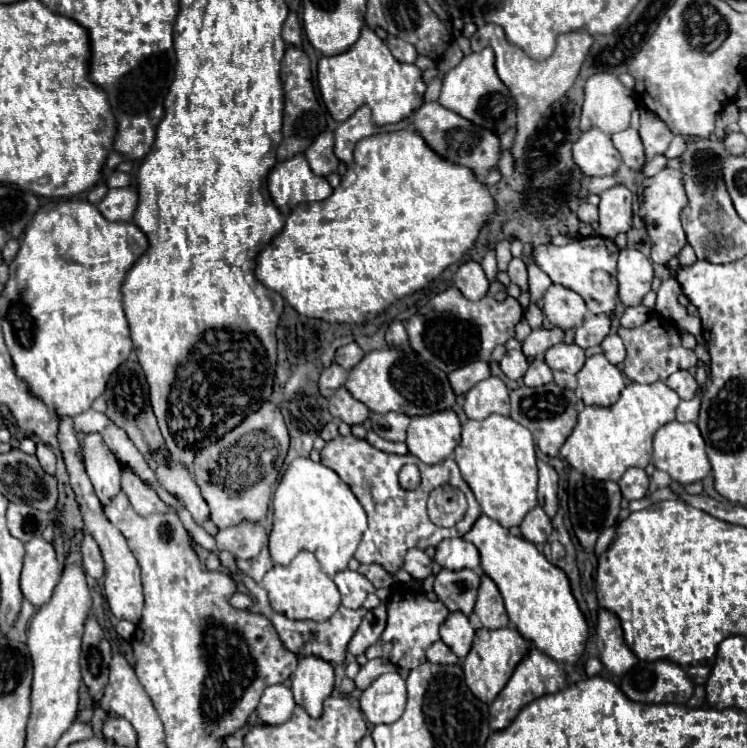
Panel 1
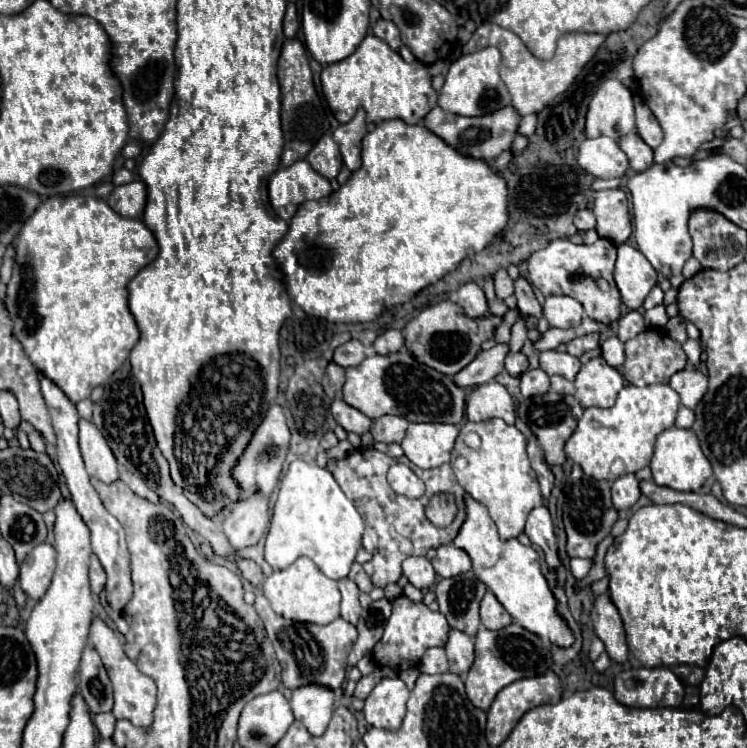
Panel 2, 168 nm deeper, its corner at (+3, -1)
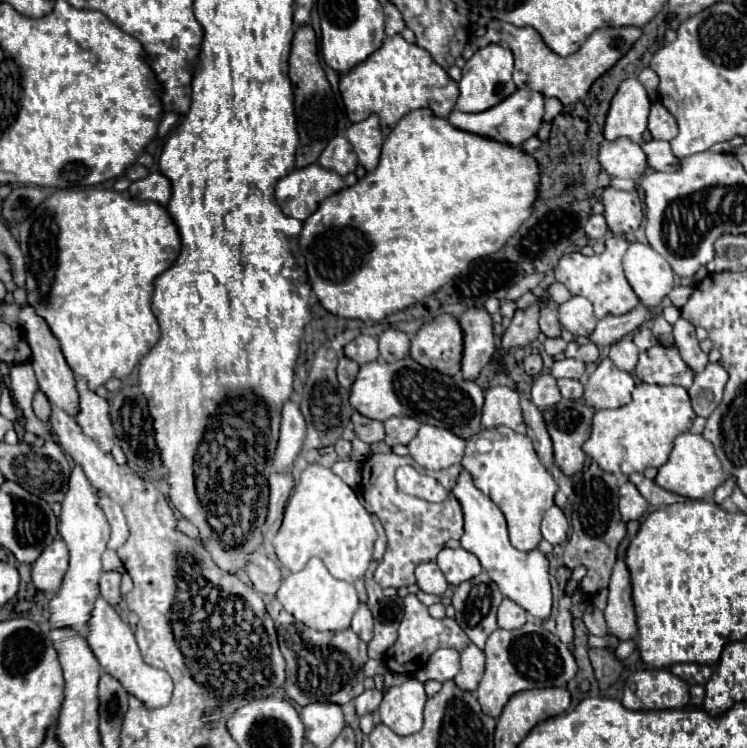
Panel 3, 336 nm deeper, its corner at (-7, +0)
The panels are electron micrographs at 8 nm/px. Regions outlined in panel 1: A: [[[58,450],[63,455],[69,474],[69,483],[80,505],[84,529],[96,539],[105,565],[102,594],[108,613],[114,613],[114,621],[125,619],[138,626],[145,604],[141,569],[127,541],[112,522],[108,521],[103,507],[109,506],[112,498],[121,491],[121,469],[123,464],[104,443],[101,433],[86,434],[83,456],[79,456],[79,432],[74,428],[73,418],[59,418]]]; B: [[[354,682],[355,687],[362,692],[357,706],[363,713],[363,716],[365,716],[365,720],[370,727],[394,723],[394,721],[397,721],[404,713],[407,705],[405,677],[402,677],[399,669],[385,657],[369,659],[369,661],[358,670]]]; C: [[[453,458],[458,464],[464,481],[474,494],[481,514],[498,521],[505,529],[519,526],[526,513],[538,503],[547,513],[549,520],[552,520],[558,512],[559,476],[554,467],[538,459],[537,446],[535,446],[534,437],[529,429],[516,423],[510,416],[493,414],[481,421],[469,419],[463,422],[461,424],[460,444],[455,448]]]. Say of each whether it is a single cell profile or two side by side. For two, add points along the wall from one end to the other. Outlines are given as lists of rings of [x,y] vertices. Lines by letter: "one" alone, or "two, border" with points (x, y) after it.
A: two, border (82, 457), (84, 471), (92, 485), (93, 493), (103, 506)
B: two, border (397, 669), (381, 673), (361, 691)
C: two, border (538, 459), (536, 461), (538, 472), (536, 500), (538, 502)

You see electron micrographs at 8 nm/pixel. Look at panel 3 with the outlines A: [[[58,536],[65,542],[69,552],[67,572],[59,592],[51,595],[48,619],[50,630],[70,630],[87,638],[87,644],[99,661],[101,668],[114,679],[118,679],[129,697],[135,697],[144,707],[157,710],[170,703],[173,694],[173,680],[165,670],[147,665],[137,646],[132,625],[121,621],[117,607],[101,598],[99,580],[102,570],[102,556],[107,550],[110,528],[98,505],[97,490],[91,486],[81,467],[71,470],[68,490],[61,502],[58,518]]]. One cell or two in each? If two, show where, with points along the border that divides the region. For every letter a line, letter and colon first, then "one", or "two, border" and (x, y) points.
A: two, border (99, 595), (95, 599), (90, 612), (86, 636)

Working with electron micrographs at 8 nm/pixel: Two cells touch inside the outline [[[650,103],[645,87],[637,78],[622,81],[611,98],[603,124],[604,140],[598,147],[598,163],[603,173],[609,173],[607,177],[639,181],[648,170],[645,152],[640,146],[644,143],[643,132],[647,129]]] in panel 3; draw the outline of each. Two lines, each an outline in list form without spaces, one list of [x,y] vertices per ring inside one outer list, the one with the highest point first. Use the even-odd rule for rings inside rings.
[[[637,78],[622,81],[609,104],[603,124],[604,140],[627,137],[641,146],[644,143],[643,132],[647,129],[650,103],[645,87]]]
[[[627,137],[614,141],[602,140],[598,147],[598,163],[609,178],[639,181],[648,170],[645,152],[638,143]]]

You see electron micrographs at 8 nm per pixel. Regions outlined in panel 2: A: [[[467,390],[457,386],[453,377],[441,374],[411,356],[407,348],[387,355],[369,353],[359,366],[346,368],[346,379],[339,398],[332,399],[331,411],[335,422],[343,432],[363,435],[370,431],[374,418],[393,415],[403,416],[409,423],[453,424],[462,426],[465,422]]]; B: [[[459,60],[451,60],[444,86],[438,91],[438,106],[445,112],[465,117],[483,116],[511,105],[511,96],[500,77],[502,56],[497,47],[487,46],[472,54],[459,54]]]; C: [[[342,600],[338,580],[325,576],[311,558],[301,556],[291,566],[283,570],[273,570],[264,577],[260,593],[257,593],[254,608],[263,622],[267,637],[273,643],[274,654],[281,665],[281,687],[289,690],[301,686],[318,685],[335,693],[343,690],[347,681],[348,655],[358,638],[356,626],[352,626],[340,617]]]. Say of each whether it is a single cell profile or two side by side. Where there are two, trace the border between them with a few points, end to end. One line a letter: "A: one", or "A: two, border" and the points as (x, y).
A: two, border (340, 396), (346, 403), (362, 411), (372, 420)
B: one
C: two, border (259, 593), (267, 598), (269, 605), (277, 613), (294, 621), (322, 625), (340, 617)

